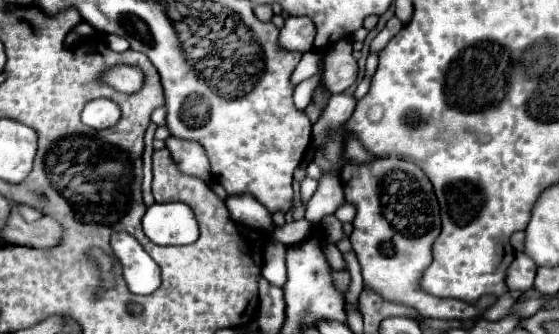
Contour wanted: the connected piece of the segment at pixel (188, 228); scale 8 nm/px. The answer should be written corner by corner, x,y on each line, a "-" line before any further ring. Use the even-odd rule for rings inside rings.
154,203
142,217
142,229
156,245
186,245
198,239
198,223
186,203

